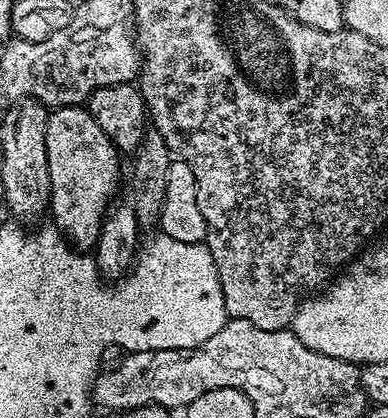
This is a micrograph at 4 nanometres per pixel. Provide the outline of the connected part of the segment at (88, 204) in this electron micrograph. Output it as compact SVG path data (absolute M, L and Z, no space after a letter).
M84 107L54 108L50 111L47 122L47 170L51 174L48 211L53 212L52 223L78 249L89 250L96 245L101 224L114 199L117 175L121 172L117 159L117 148Z

